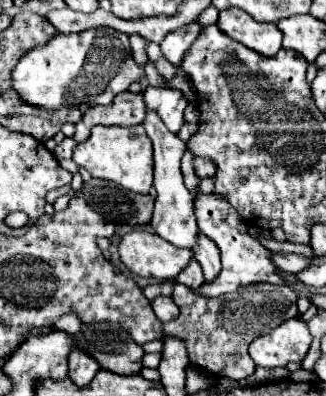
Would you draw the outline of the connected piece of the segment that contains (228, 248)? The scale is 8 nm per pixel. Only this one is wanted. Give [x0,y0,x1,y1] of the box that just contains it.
[193,190,283,298]

